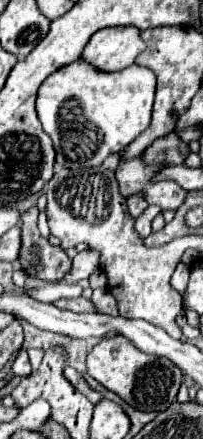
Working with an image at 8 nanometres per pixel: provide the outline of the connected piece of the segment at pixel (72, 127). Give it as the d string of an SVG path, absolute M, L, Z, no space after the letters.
M83 58L55 70L39 88L37 114L51 136L57 164L63 168L93 168L109 154L121 152L149 126L155 96L155 74L133 64L119 72L103 72Z

